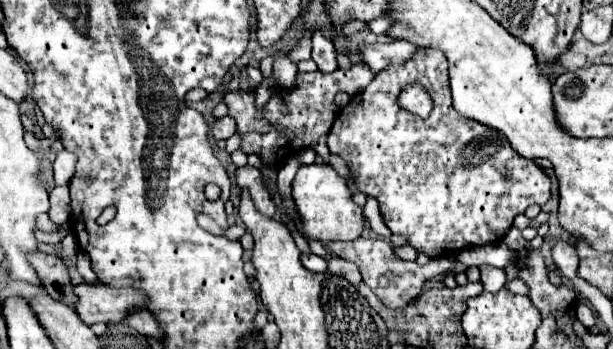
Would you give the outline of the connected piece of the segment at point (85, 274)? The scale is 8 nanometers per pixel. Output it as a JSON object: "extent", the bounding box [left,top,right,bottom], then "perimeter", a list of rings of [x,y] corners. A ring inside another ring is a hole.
{"extent":[76,251,97,283],"perimeter":[[[83,251],[78,252],[76,268],[86,283],[94,283],[97,276],[91,268],[90,257]]]}

